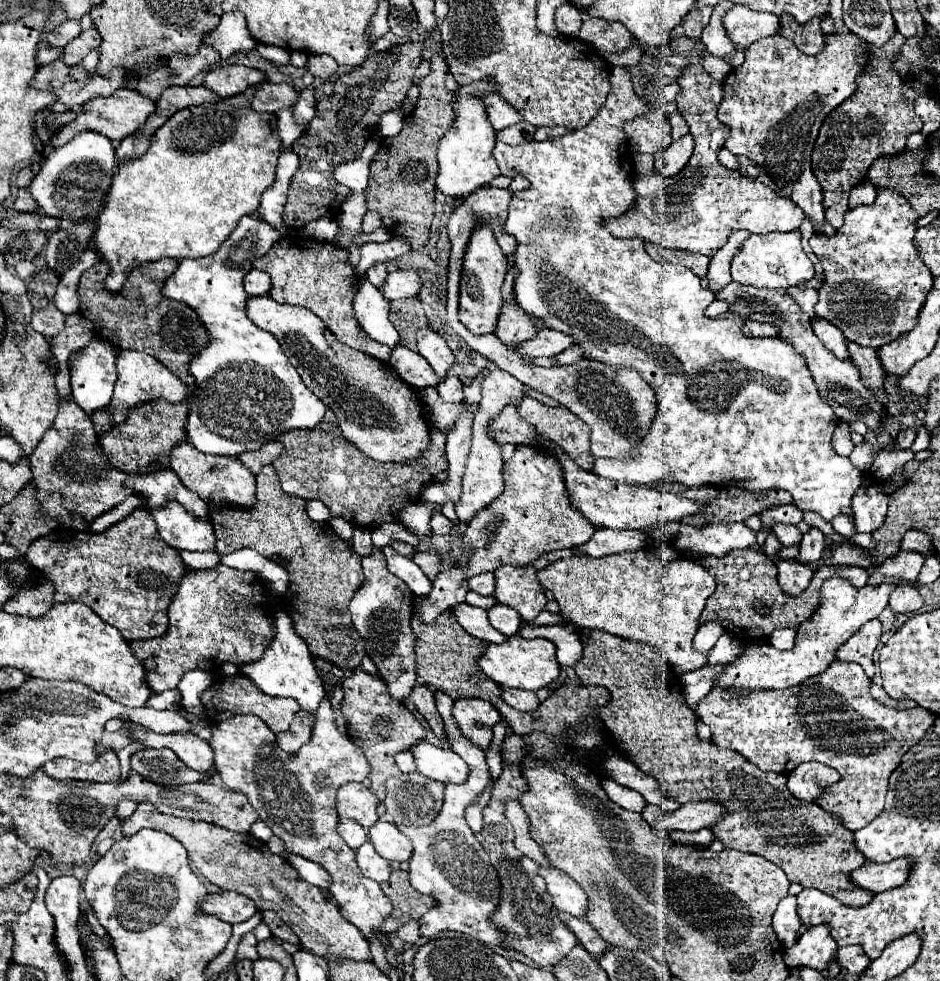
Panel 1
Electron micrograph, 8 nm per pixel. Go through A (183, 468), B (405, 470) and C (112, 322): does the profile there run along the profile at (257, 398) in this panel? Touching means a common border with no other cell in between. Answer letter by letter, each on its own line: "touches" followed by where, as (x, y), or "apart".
A: touches (209, 453)
B: touches (305, 428)
C: touches (196, 314)

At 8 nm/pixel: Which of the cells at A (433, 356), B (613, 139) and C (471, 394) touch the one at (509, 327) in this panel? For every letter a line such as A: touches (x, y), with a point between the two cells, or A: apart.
A: apart
B: touches (526, 311)
C: apart

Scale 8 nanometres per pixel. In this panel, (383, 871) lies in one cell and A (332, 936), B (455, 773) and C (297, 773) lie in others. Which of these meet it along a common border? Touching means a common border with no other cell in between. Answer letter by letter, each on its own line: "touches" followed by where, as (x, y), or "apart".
A: apart
B: apart
C: touches (362, 871)

